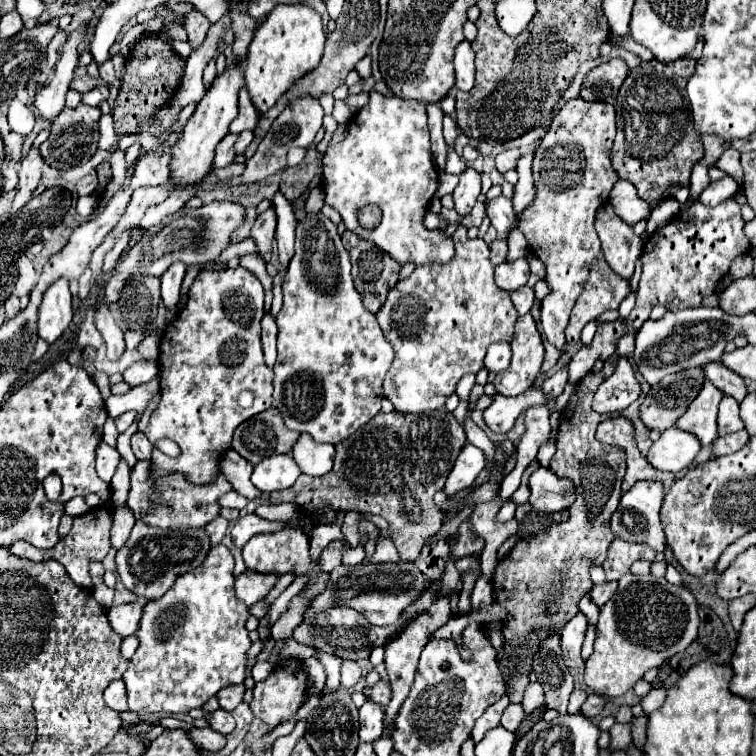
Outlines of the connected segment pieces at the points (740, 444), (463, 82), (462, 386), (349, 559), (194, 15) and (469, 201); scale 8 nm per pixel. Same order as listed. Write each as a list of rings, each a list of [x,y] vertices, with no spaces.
[[[743,429],[743,431],[737,431],[737,433],[731,433],[727,437],[717,437],[713,441],[713,451],[711,451],[711,457],[723,457],[723,455],[729,455],[729,453],[735,453],[739,449],[743,449],[749,441],[749,433]]]
[[[469,41],[459,43],[455,51],[455,73],[457,73],[457,89],[461,91],[471,91],[475,83],[475,65],[473,65],[475,53],[471,49]]]
[[[471,373],[471,375],[465,375],[463,379],[459,379],[459,383],[457,383],[457,395],[459,395],[459,399],[469,399],[469,393],[471,393],[471,387],[475,385],[475,375]]]
[[[349,543],[343,545],[343,563],[345,565],[357,565],[365,559],[365,547],[363,545],[357,545],[357,547],[351,547]]]
[[[193,9],[191,13],[185,15],[185,31],[189,35],[189,43],[191,43],[193,51],[203,43],[203,39],[207,37],[209,27],[211,27],[211,23],[197,9]]]
[[[475,169],[463,171],[463,175],[459,177],[459,185],[453,191],[455,211],[459,213],[459,217],[467,217],[471,213],[479,193],[481,193],[481,175]]]

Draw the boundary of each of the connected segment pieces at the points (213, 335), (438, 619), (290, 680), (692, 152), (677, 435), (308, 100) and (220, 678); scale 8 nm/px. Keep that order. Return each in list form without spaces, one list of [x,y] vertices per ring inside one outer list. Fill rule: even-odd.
[[[207,269],[201,271],[189,289],[187,305],[167,325],[159,343],[159,387],[161,401],[151,413],[145,435],[151,443],[167,437],[181,447],[179,457],[167,457],[159,449],[153,449],[151,469],[153,477],[165,477],[171,473],[183,473],[189,483],[207,485],[219,477],[219,463],[231,449],[233,431],[249,417],[267,411],[273,401],[273,371],[265,365],[261,351],[261,317],[263,317],[263,285],[249,269]],[[249,393],[253,401],[241,401]]]
[[[439,595],[429,609],[425,609],[395,639],[391,639],[391,643],[385,645],[385,667],[387,667],[389,681],[391,681],[391,689],[393,689],[393,697],[391,697],[391,703],[385,707],[385,713],[387,713],[387,719],[391,723],[395,721],[397,713],[399,713],[399,707],[401,707],[403,699],[407,697],[407,693],[409,693],[409,689],[413,685],[413,677],[415,677],[415,671],[417,671],[417,661],[419,661],[419,655],[421,655],[423,647],[429,643],[429,639],[433,637],[433,633],[449,621],[449,617],[451,617],[449,595]]]
[[[285,659],[277,663],[277,671],[255,685],[249,705],[255,717],[263,719],[271,727],[277,727],[281,721],[287,721],[297,713],[305,691],[307,677],[301,669],[301,661]]]
[[[691,57],[677,59],[675,63],[659,63],[657,59],[641,63],[629,71],[615,99],[617,137],[611,147],[611,165],[619,179],[633,183],[639,197],[649,203],[661,197],[675,181],[689,185],[691,167],[703,157],[703,143],[691,127],[685,93],[685,85],[695,71],[695,63],[697,61]]]
[[[671,427],[663,431],[657,441],[653,441],[647,453],[647,461],[659,471],[681,473],[691,467],[699,449],[701,443],[699,439],[695,439],[695,435]]]
[[[303,97],[303,99],[297,99],[293,105],[289,105],[277,119],[275,123],[271,125],[269,133],[263,137],[263,141],[259,143],[259,149],[257,153],[247,161],[247,169],[245,173],[236,178],[227,180],[230,186],[234,185],[251,185],[251,183],[257,183],[281,169],[287,167],[287,151],[291,147],[303,147],[303,149],[309,149],[313,145],[313,139],[317,135],[317,131],[321,129],[321,123],[323,123],[323,109],[319,105],[317,99],[313,97]]]
[[[215,545],[203,565],[195,567],[187,575],[181,575],[167,595],[147,601],[143,607],[143,617],[135,637],[139,639],[139,649],[129,661],[123,675],[129,695],[129,711],[135,713],[179,713],[187,715],[195,707],[203,707],[213,695],[223,687],[243,683],[247,667],[247,649],[251,647],[249,631],[245,623],[249,619],[249,607],[239,603],[235,597],[235,575],[233,575],[233,555],[225,545]]]

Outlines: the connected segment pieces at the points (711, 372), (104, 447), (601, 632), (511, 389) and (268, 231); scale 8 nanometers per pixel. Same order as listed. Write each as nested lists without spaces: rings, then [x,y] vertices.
[[[715,361],[715,363],[709,363],[709,365],[705,367],[705,375],[707,375],[707,379],[709,379],[719,391],[723,391],[723,393],[735,397],[739,403],[745,399],[747,387],[745,387],[743,379],[739,379],[737,373],[731,373],[725,365],[721,367],[717,361]]]
[[[99,443],[97,447],[97,475],[105,481],[105,483],[111,483],[111,477],[115,475],[115,469],[117,469],[117,463],[119,463],[119,451],[109,447],[107,443]]]
[[[633,573],[623,575],[619,579],[619,587],[615,595],[605,603],[599,615],[595,651],[585,661],[587,687],[595,691],[597,695],[607,695],[607,697],[621,697],[625,691],[633,689],[633,685],[643,677],[645,671],[663,665],[669,657],[673,657],[679,651],[685,651],[693,643],[693,639],[697,637],[697,625],[699,625],[697,609],[699,605],[687,587],[671,585],[665,581],[665,577],[655,579],[651,573],[649,575],[633,575]]]
[[[531,313],[523,315],[515,323],[515,335],[511,341],[513,357],[507,371],[495,375],[495,391],[499,395],[517,397],[523,395],[537,379],[543,363],[543,341]]]
[[[269,207],[263,215],[257,217],[255,225],[251,227],[251,239],[255,241],[257,253],[259,253],[259,257],[263,257],[265,263],[271,261],[271,243],[273,243],[273,235],[275,235],[275,223],[277,223],[275,209]]]

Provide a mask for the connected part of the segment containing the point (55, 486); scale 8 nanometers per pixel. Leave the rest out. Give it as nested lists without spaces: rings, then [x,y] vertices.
[[[57,474],[47,476],[43,481],[45,494],[50,501],[55,501],[60,495],[61,480]]]

